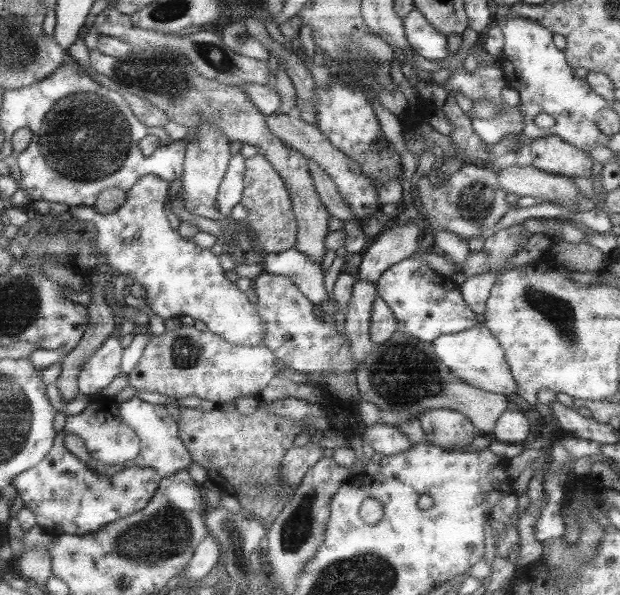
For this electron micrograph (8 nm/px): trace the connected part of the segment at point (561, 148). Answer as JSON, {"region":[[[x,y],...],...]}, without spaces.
{"region":[[[557,136],[535,139],[530,147],[532,166],[539,170],[570,179],[591,176],[594,163],[592,157]]]}

